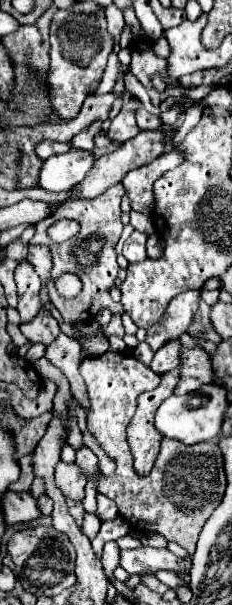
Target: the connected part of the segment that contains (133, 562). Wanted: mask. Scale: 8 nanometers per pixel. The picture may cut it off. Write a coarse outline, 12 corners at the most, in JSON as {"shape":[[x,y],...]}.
{"shape":[[121,549],[119,567],[129,575],[159,569],[189,571],[189,557],[169,549]]}

